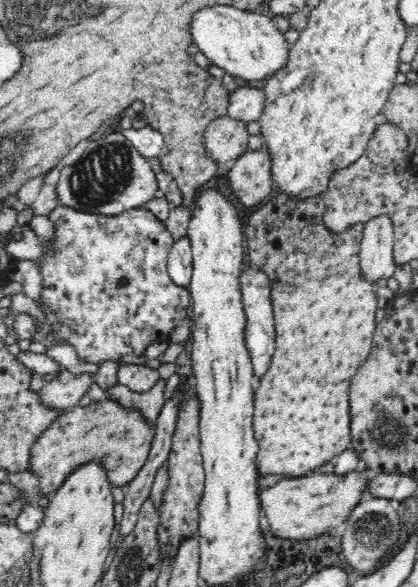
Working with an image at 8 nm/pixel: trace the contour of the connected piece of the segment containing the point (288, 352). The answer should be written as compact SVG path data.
M281 192L263 207L253 212L249 217L245 229L246 247L248 247L249 266L265 270L272 285L273 318L275 318L275 349L273 363L269 371L259 378L259 387L254 389L254 414L252 428L258 441L258 454L256 457L257 473L261 476L267 474L285 474L289 478L298 478L316 471L324 463L335 462L336 457L351 446L351 416L349 415L349 389L355 373L361 364L369 357L375 333L375 313L377 313L378 285L363 278L359 268L360 243L363 237L364 225L361 222L353 224L341 233L331 232L323 224L324 204L322 194L297 200L287 192Z

